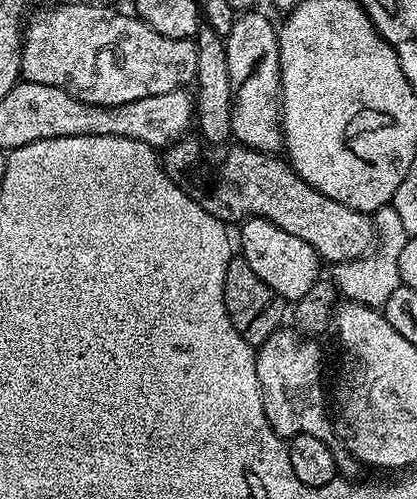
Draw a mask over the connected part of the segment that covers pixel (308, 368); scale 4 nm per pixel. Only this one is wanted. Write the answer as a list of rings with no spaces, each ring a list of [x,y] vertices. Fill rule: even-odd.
[[[279,328],[268,340],[263,342],[256,350],[256,376],[260,380],[260,392],[264,404],[264,416],[268,416],[268,424],[272,424],[275,432],[284,440],[300,436],[316,436],[316,440],[324,440],[324,444],[330,446],[334,453],[334,459],[338,465],[338,473],[347,480],[354,480],[359,477],[358,469],[360,463],[353,458],[345,446],[336,440],[336,431],[328,413],[328,398],[322,395],[322,354],[318,351],[317,341],[303,336],[297,329]]]

